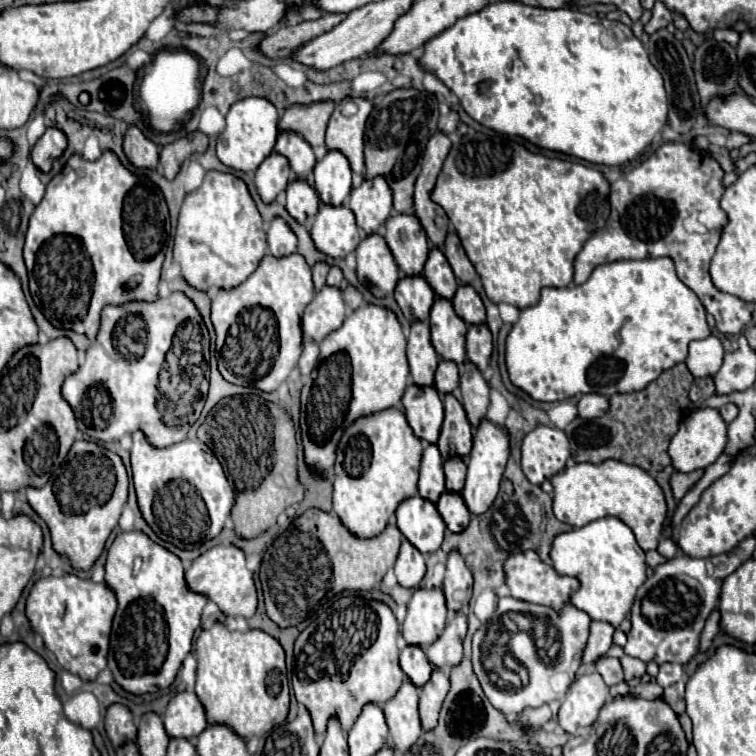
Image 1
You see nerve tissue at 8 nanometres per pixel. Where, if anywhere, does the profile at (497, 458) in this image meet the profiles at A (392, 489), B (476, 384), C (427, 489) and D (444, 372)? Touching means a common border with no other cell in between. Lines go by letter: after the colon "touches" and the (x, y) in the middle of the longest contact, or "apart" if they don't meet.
A: apart
B: touches (479, 423)
C: apart
D: apart

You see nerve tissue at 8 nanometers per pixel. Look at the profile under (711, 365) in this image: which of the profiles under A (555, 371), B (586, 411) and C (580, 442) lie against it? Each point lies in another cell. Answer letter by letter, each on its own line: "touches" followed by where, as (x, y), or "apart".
A: touches (695, 340)
B: apart
C: touches (689, 370)

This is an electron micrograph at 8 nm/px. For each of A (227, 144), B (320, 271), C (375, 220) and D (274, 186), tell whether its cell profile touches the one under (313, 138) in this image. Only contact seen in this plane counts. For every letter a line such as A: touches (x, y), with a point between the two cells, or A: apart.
A: touches (277, 124)
B: apart
C: apart
D: apart

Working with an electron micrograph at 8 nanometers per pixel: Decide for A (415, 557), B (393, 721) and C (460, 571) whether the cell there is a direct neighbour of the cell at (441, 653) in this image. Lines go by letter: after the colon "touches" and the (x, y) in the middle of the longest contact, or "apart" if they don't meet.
A: apart
B: apart
C: touches (456, 612)

